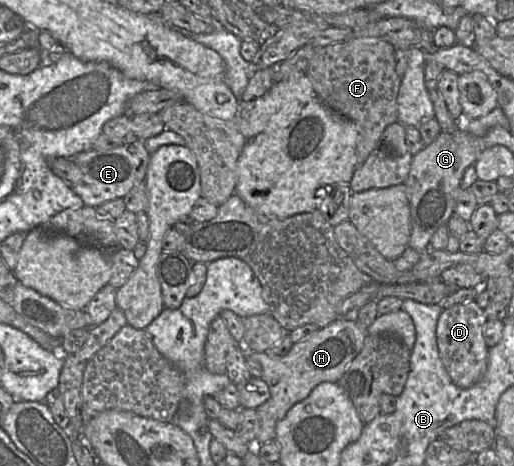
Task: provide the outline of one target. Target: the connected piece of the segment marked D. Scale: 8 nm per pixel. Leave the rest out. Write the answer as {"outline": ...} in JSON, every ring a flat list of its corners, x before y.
{"outline":[[475,301,453,305,443,309,436,327,436,339,440,358,454,384,470,388,484,376,488,362,488,347,483,337,487,317]]}

